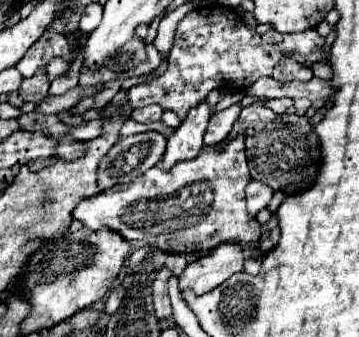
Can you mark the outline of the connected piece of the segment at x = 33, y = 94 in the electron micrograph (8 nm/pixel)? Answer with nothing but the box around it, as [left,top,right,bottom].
[21,71,49,103]

